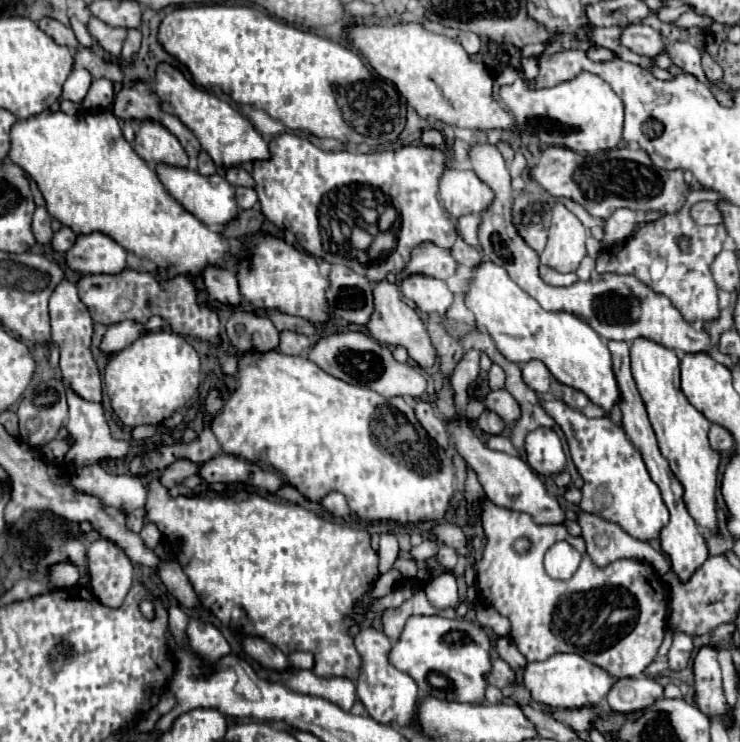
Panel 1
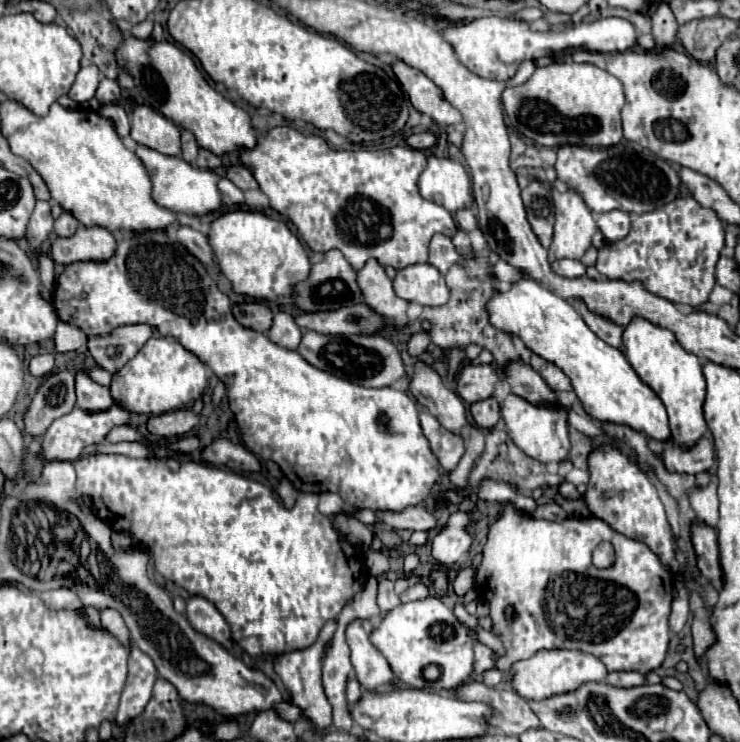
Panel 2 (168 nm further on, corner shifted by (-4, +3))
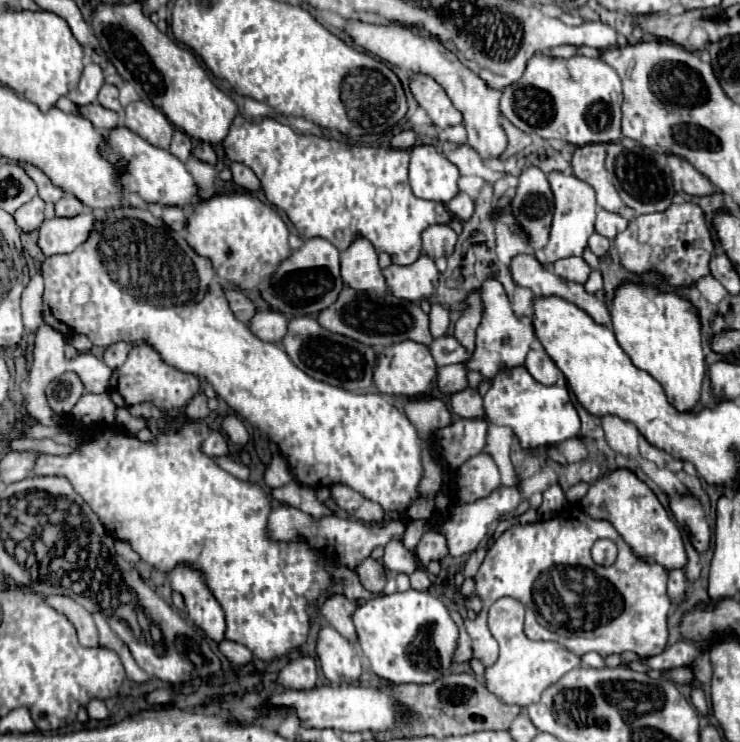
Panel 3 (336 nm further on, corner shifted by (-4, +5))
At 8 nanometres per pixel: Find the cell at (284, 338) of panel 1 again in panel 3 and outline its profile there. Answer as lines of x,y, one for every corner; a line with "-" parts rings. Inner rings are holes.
273,309
257,311
251,321
249,329
253,335
257,335
261,341
267,343
279,343
287,331
287,317
283,313
277,313

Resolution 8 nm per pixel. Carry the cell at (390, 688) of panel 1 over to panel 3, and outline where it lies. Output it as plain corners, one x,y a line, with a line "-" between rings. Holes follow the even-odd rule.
331,593
321,603
321,615
327,619
331,627
335,627
349,641
355,641
355,627
351,621
353,611
355,611
355,601
347,599
341,593

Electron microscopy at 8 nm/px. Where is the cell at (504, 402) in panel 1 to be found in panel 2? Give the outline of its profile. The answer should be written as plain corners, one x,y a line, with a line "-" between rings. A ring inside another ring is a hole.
465,365
457,379
457,391
465,403
477,403
495,395
497,381
499,375
491,365

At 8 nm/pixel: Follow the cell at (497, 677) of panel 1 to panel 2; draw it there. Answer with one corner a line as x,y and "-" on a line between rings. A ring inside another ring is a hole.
477,643
475,645
475,673
483,675
485,671
495,669
495,667
497,667
495,653
489,647
485,647
483,643

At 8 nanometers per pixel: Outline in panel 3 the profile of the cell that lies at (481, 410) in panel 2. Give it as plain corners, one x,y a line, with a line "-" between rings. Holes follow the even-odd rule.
471,387
463,389
461,393
451,395
451,409
459,417
467,417
467,419
479,419
485,415
483,399
481,399
479,391
471,389

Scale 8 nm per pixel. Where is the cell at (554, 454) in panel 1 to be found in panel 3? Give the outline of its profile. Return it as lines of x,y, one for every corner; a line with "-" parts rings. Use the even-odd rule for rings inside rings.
525,367
501,369
491,379
491,387
483,397
483,409
493,425
505,425
515,431
523,449
543,449
559,441
579,435
579,415
571,403
565,385
541,385

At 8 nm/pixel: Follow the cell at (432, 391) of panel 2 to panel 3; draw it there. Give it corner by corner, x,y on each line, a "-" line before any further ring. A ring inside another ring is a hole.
401,341
397,345
385,347
377,355
377,369
373,373
373,383
383,395
397,395
397,397
421,397
427,393
431,383
435,381
437,365
431,357
431,351
427,345
415,343
415,341

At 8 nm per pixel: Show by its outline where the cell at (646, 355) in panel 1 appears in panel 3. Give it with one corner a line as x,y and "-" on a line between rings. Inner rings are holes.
623,283
615,289
609,313
617,343
629,355
631,363
663,385
675,409
691,411
699,401
705,377
701,323
693,303
679,293
659,291
653,285

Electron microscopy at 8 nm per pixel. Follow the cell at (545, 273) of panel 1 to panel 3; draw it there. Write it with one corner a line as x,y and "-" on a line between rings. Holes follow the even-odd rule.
567,257
553,263
553,273
567,281
575,281
583,285
591,273
591,267
583,261
583,257

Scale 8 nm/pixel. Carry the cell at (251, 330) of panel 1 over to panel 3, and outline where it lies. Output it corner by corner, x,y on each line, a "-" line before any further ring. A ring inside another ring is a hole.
225,289
225,297
229,301
229,307
233,311
233,315
243,321
249,323
249,319
255,315
255,305
251,303
251,299
241,291
241,289

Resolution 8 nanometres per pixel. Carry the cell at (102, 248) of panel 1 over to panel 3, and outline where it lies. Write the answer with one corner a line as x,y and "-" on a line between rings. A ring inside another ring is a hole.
85,211
77,217
45,219
39,227
37,245
41,247
43,255
71,253
77,245
81,245
89,237
93,221
95,217
91,211

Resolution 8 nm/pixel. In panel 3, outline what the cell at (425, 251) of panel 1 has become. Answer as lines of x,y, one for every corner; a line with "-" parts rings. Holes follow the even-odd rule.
431,225
421,233
421,253
437,259
453,253
457,241
457,233
449,225

